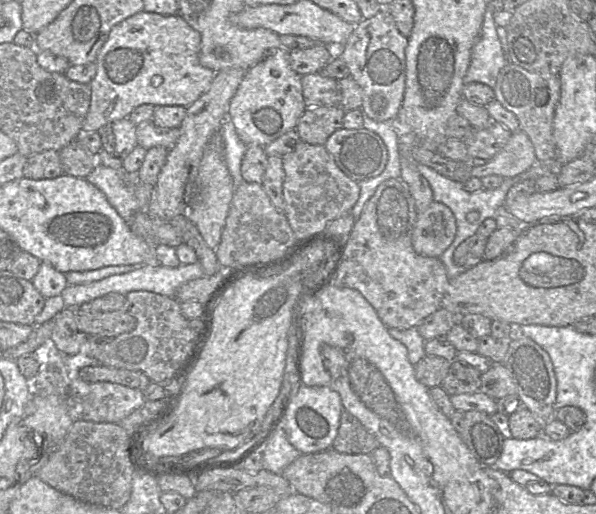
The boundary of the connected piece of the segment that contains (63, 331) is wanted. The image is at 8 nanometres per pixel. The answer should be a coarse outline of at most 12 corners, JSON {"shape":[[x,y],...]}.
{"shape":[[75,309],[55,316],[51,341],[63,355],[79,353],[87,334]]}

